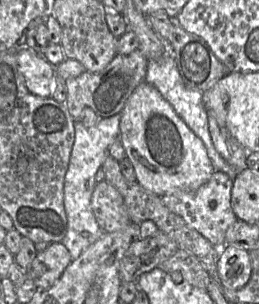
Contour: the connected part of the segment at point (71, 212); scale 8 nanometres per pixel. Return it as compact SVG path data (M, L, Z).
M121 114L111 117L102 118L92 127L85 126L82 121L75 122L75 140L68 169L64 182L64 208L67 215L68 230L62 240L62 244L68 249L73 260L77 259L91 244L95 243L104 233L99 226L91 208L91 198L96 185L95 175L99 168L102 167L107 155L109 155L110 146L117 140L120 140L120 119Z

